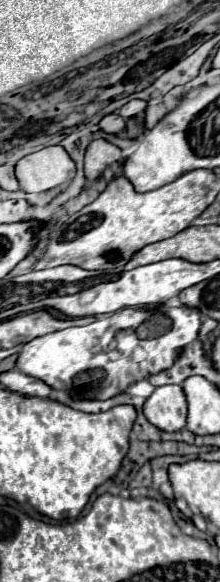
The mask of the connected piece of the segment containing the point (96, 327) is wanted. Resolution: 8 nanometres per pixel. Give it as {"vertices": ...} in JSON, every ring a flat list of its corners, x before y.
{"vertices":[[178,306,178,308,124,308,110,316,96,318,92,324,82,328,66,328,58,330,40,338,34,338,28,342,16,362,16,368,28,376,34,376,54,390,66,390,72,396,78,398,98,398,106,400,116,394,122,394,130,384,144,380,152,374,158,374,160,370,166,370,174,364,174,360,180,356,180,350,188,344,192,344,198,338,202,326,202,314,196,308,190,306]]}

